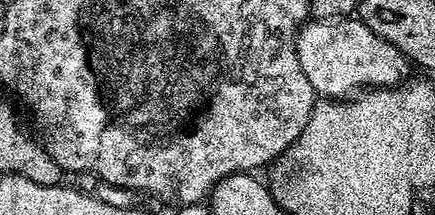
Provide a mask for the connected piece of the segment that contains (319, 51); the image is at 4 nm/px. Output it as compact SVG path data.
M358 18L312 19L299 29L295 45L309 86L323 98L347 98L360 90L393 88L409 76L407 56L397 46L385 42L385 38L373 34L373 30Z

